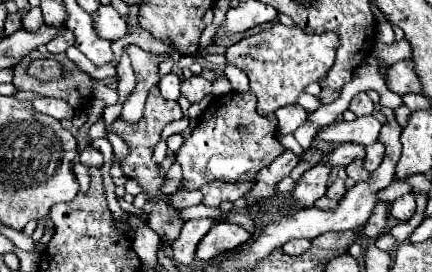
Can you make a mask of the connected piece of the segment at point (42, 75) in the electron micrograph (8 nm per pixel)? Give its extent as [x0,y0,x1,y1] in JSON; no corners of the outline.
[27,59,63,81]

